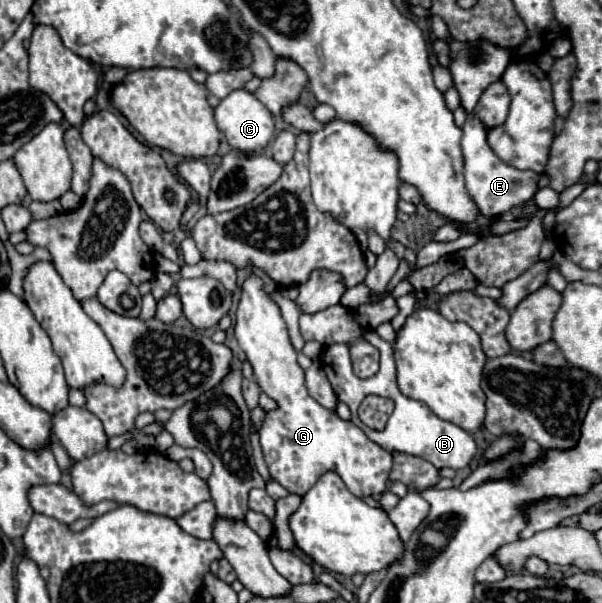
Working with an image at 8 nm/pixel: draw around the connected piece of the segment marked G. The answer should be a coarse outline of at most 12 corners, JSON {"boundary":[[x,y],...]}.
{"boundary":[[243,284],[235,336],[277,402],[271,478],[303,496],[333,470],[383,494],[393,456],[309,396],[281,312]]}

